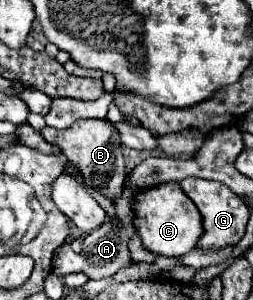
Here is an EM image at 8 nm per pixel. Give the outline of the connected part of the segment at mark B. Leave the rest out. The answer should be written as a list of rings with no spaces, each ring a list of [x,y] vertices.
[[[81,119],[77,123],[73,123],[67,129],[53,129],[53,127],[45,127],[41,131],[41,135],[45,137],[45,141],[57,145],[67,161],[79,169],[83,181],[85,179],[101,179],[99,191],[101,195],[109,197],[111,201],[117,199],[125,187],[125,163],[123,163],[123,155],[121,155],[121,141],[119,141],[119,133],[115,131],[115,127],[103,119]]]

